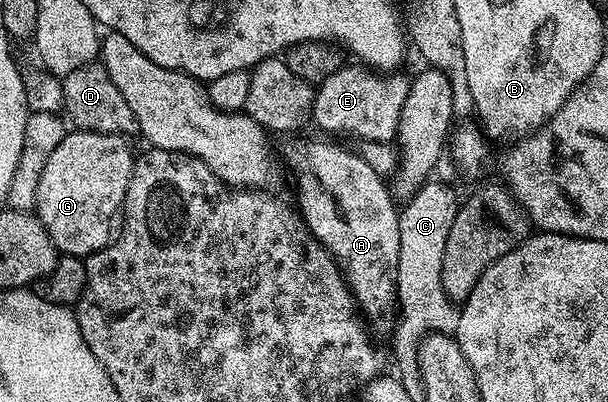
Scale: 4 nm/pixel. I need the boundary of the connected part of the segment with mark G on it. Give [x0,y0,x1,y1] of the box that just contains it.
[34,130,136,258]

